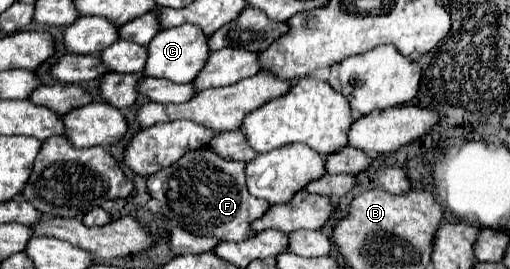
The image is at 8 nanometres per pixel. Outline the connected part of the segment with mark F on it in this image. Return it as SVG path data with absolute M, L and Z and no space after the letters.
M195 149L185 153L175 165L153 173L147 179L147 191L153 199L161 203L161 213L167 217L167 221L175 227L181 227L193 235L209 235L217 237L219 241L243 241L251 235L255 235L249 227L253 219L259 219L267 209L269 203L251 197L245 189L245 163L243 161L225 161L211 149Z

